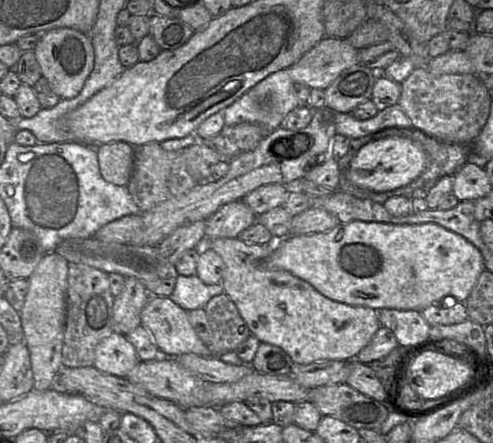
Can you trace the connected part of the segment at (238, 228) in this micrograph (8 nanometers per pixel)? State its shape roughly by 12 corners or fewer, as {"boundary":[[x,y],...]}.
{"boundary":[[243,200],[206,220],[207,239],[238,238],[257,215]]}

